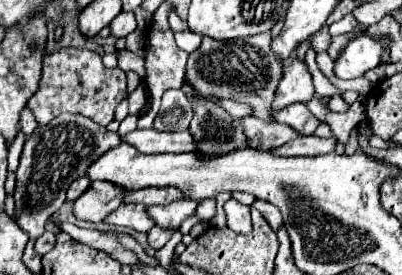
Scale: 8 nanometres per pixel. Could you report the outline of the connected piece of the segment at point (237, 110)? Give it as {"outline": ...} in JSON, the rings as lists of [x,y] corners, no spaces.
{"outline":[[[217,100],[217,106],[221,106],[223,110],[227,110],[233,118],[243,118],[243,114],[251,114],[251,108],[233,100]]]}

